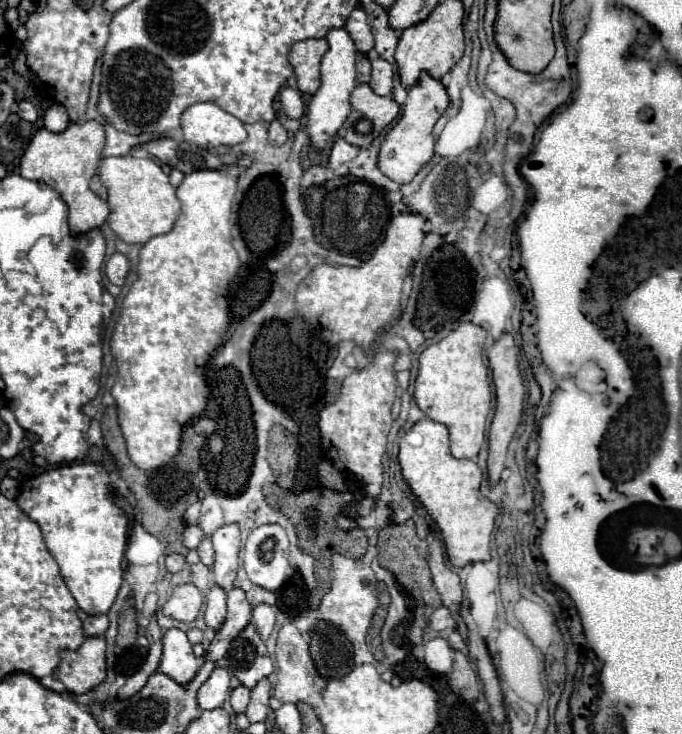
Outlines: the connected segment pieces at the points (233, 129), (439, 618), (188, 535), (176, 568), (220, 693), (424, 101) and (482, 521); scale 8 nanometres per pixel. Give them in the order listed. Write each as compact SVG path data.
M212 102L194 104L182 114L182 134L188 144L200 148L234 146L246 140L244 124Z
M444 606L442 608L436 608L430 616L430 628L440 632L440 630L450 630L450 628L456 628L456 620L452 618L450 610L446 610Z
M196 524L186 526L186 530L184 530L184 546L186 548L196 548L202 538L204 538L204 532Z
M168 554L166 556L166 568L168 568L168 572L180 572L184 568L184 564L186 564L186 560L180 554Z
M214 668L208 680L198 690L198 706L202 710L214 710L224 704L230 694L230 674L224 668Z
M428 74L420 76L420 82L408 90L408 100L402 108L402 116L398 122L390 128L390 132L384 136L378 152L378 168L382 174L386 174L390 180L398 184L408 184L414 180L418 170L428 164L434 156L434 136L432 128L436 120L442 116L442 112L448 108L450 100L446 94L446 88L440 84L440 80L430 78Z
M430 418L416 422L400 440L398 462L410 490L436 522L448 560L454 566L490 560L490 534L498 508L480 494L482 472L478 464L472 460L458 460L450 454L448 428Z

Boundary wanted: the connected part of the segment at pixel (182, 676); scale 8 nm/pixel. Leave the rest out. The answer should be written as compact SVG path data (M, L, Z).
M170 628L162 638L162 660L158 670L170 676L180 686L186 686L204 664L202 658L196 658L192 652L192 644L186 638L186 632L178 628Z

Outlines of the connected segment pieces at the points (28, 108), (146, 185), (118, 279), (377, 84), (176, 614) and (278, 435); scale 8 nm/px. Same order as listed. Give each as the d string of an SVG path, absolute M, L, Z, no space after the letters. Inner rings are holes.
M22 100L18 106L20 106L20 110L18 110L18 116L20 116L22 120L34 122L34 120L38 118L38 112L36 112L36 108L34 108L34 104L32 104L30 100Z
M104 158L98 166L97 175L108 190L108 224L120 240L128 244L144 244L150 238L172 230L180 214L180 200L176 198L176 188L152 158Z
M116 252L116 254L110 256L110 260L106 262L106 276L108 276L108 280L110 280L112 284L122 286L128 268L130 268L128 258L126 258L124 254L118 254L118 252Z
M384 58L372 60L372 80L370 80L370 88L376 94L380 94L380 96L388 96L388 94L392 94L392 80L394 80L392 66Z
M182 584L176 586L168 602L162 606L164 616L174 618L178 622L194 622L200 614L204 596L194 584Z
M276 426L270 432L268 462L276 484L280 488L294 488L298 466L298 438L282 426Z

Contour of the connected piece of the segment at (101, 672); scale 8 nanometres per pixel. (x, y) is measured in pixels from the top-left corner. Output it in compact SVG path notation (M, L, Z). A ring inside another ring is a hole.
M88 636L78 650L60 650L58 678L72 694L84 694L106 678L106 640Z

